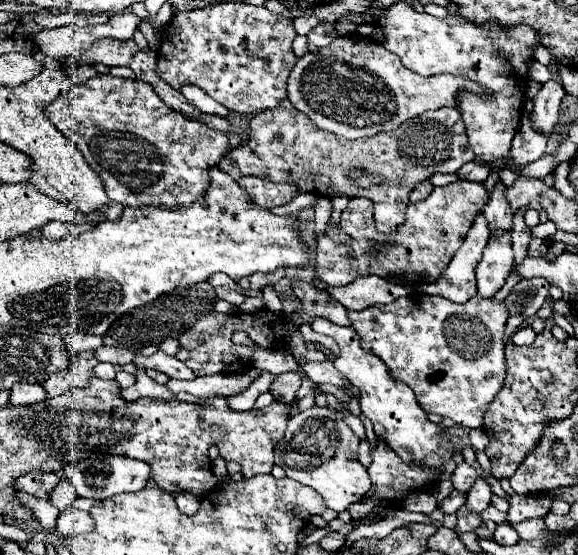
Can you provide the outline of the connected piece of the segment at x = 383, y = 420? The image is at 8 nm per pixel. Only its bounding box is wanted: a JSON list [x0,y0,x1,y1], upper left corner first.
[312,316,456,478]

